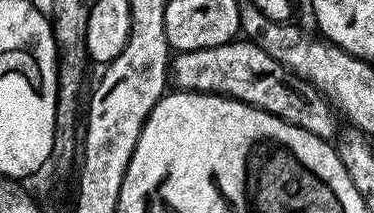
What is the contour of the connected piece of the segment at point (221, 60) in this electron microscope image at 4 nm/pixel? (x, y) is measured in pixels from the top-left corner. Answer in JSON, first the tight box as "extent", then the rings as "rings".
{"extent":[169,39,340,142],"rings":[[[245,39],[187,53],[175,52],[170,62],[169,80],[178,91],[215,93],[243,101],[316,135],[322,141],[333,142],[340,129],[340,124],[334,118],[335,110],[315,85],[309,85],[292,71],[280,67],[272,55],[260,51],[260,47]]]}

